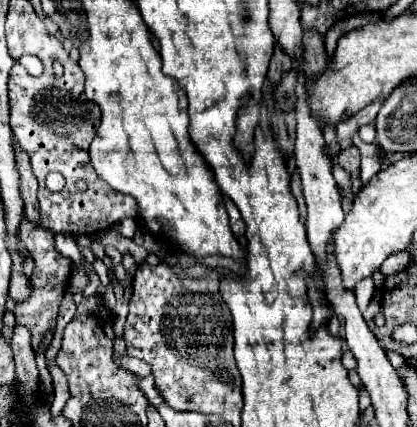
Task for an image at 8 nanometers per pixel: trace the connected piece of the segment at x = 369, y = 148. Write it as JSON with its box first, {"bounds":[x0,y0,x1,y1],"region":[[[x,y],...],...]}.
{"bounds":[352,132,382,187],"region":[[[358,132],[352,137],[352,142],[356,146],[357,139],[357,148],[361,154],[361,181],[362,187],[364,187],[368,181],[379,171],[382,170],[382,158],[381,151],[379,146],[376,143],[365,143],[363,142]]]}

